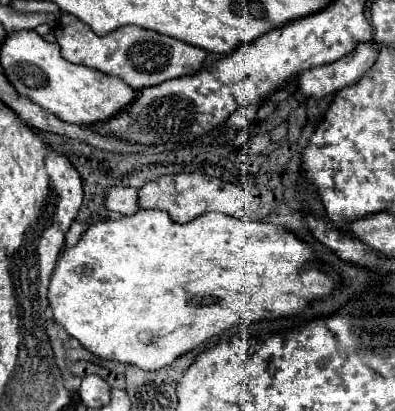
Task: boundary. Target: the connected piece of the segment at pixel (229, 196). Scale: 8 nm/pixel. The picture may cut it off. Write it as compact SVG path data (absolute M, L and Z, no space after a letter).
M199 172L193 174L173 174L173 176L159 176L139 188L137 204L139 208L157 208L165 210L173 222L189 222L207 212L221 212L221 214L235 214L237 210L245 208L247 192L235 186L233 182L225 182L213 176L205 176Z

